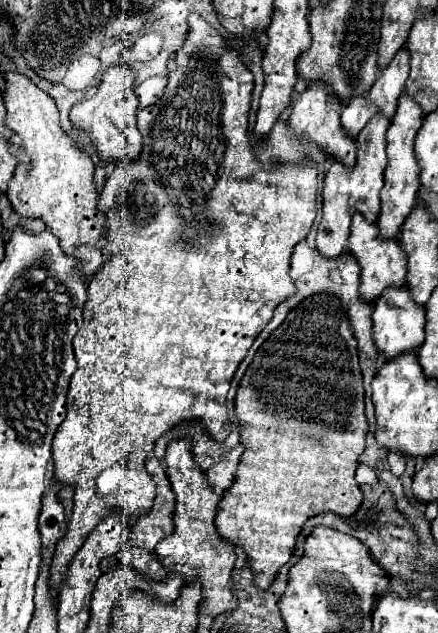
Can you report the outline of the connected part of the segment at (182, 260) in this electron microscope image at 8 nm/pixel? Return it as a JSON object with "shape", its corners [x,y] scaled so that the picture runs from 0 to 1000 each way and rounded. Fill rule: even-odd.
{"shape":[[[432,25],[436,47],[422,60],[422,73],[404,82],[404,111],[386,120],[386,133],[377,142],[377,152],[363,164],[345,171],[326,171],[313,180],[313,199],[326,215],[326,240],[317,253],[308,256],[267,256],[263,272],[244,281],[244,291],[235,303],[226,306],[221,332],[231,332],[244,341],[240,351],[240,379],[235,389],[253,398],[253,408],[235,423],[217,433],[217,439],[203,445],[199,455],[199,480],[189,490],[189,515],[167,534],[167,559],[176,569],[176,588],[162,594],[158,619],[153,619],[153,660],[130,676],[130,686],[121,692],[121,758],[139,768],[167,771],[167,809],[158,818],[153,844],[144,853],[135,853],[126,878],[121,878],[121,900],[116,900],[116,935],[126,942],[126,957],[139,935],[139,913],[148,913],[148,904],[158,900],[158,888],[167,885],[167,875],[189,863],[189,853],[199,844],[212,840],[212,834],[253,809],[272,806],[285,818],[313,821],[331,815],[354,787],[354,768],[345,752],[331,742],[331,730],[349,720],[354,698],[390,676],[418,670],[422,664],[463,664],[463,673],[482,695],[509,698],[532,670],[518,664],[518,641],[514,626],[523,619],[523,607],[532,600],[532,591],[550,569],[564,562],[573,543],[582,540],[587,528],[614,512],[623,502],[623,490],[651,474],[674,464],[669,442],[660,436],[660,408],[669,401],[669,392],[696,379],[705,370],[715,348],[719,348],[719,316],[724,316],[724,265],[719,256],[687,256],[678,262],[632,262],[619,272],[596,269],[591,256],[582,253],[568,212],[564,212],[564,180],[568,180],[568,158],[578,142],[578,117],[559,107],[559,101],[546,95],[546,85],[527,79],[509,60],[486,47],[482,38],[468,38],[454,25]],[[235,746],[253,746],[235,752]]]}

